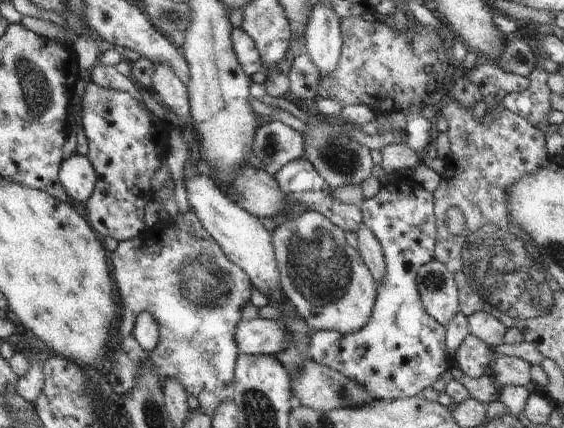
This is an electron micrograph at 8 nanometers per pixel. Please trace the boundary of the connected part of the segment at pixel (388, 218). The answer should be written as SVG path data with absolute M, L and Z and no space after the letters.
M382 186L377 194L369 199L362 199L357 204L362 223L374 234L380 245L384 261L384 278L376 286L376 298L372 312L365 325L355 333L340 334L336 331L315 331L309 338L306 350L308 358L321 365L343 374L360 385L374 401L391 401L421 394L421 390L431 387L432 382L451 366L449 358L444 356L444 331L433 318L424 312L416 288L416 273L432 259L432 249L436 238L434 216L434 198L420 186Z

